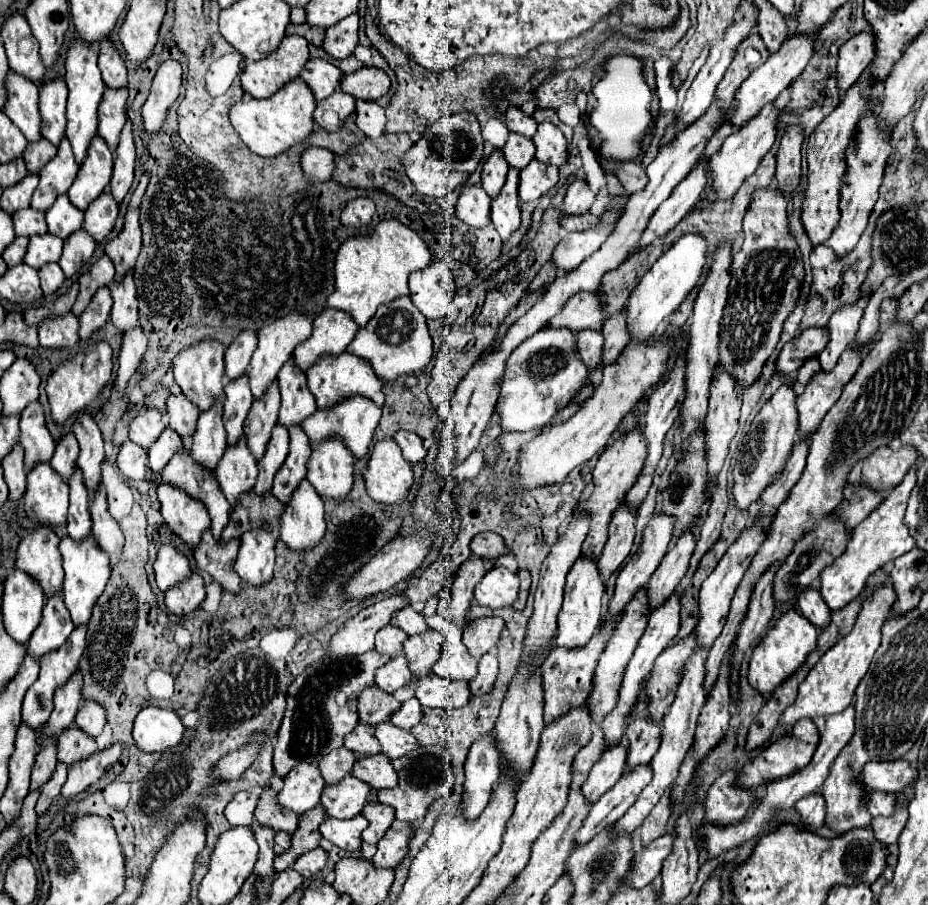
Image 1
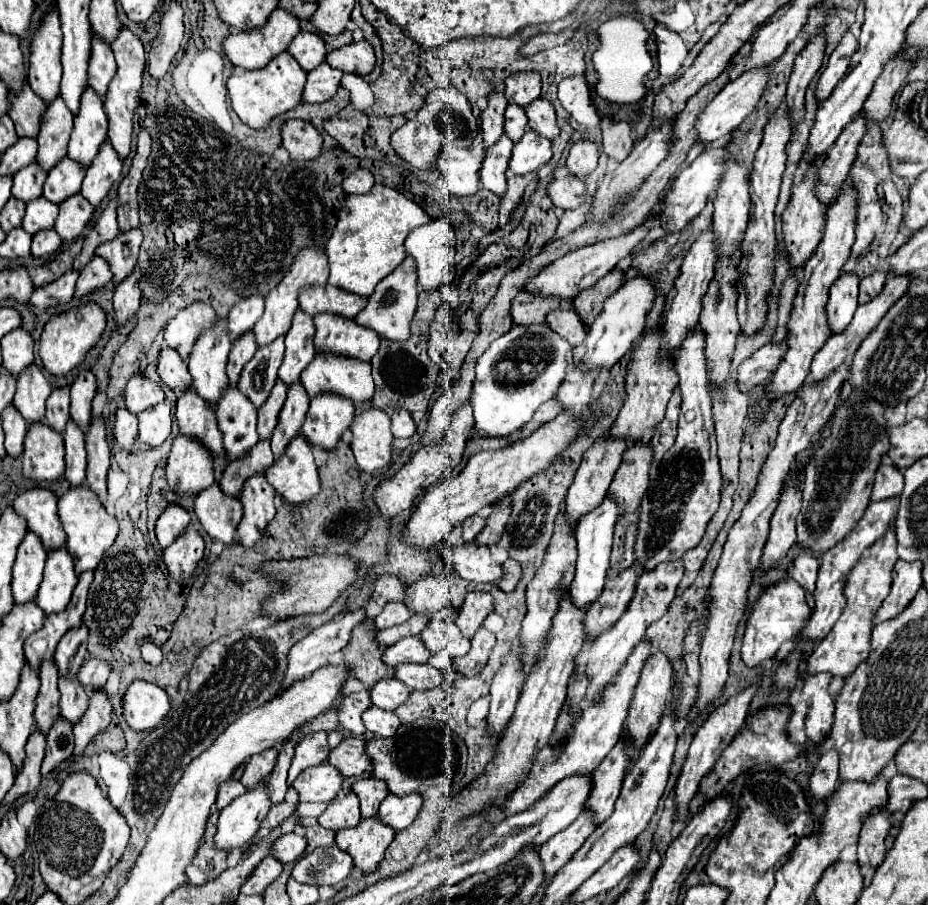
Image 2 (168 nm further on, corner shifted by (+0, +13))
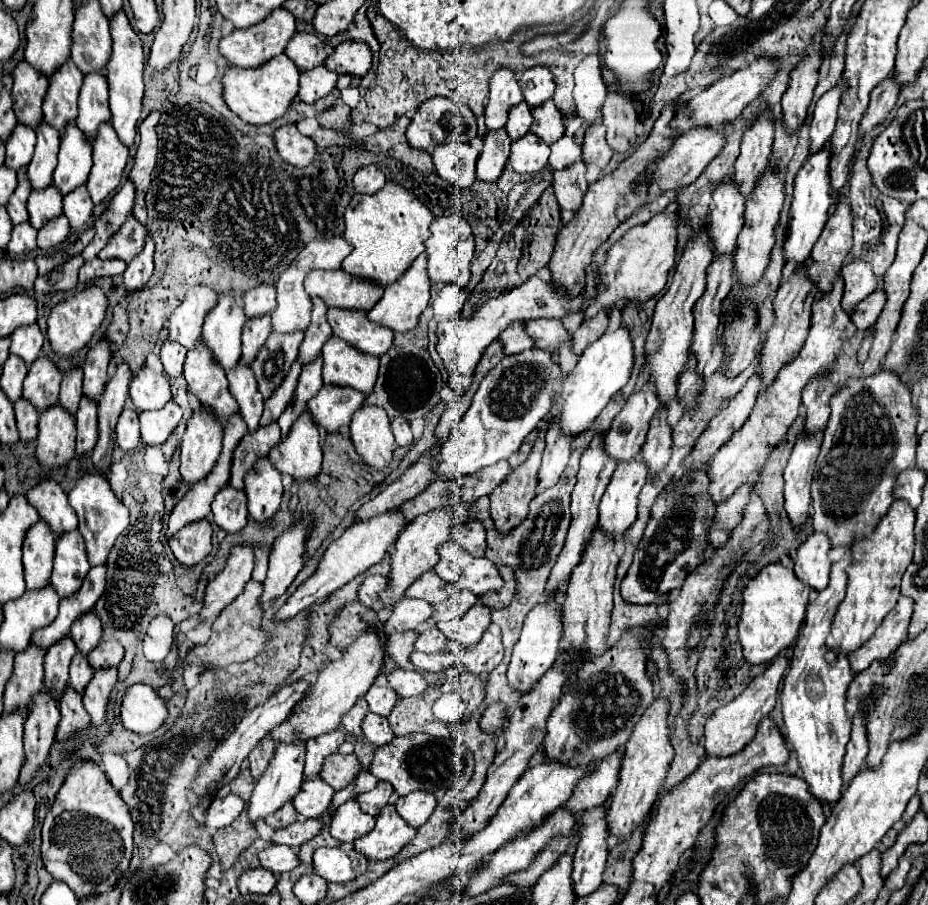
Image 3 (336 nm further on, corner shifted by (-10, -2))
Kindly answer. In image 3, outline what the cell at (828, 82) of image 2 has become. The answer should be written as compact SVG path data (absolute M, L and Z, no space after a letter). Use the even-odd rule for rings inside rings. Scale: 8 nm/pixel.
M841 80L837 86L833 86L831 90L827 90L813 112L813 120L811 120L811 152L817 152L833 134L835 130L835 122L837 122L837 110L841 104L841 96L847 90L845 80Z

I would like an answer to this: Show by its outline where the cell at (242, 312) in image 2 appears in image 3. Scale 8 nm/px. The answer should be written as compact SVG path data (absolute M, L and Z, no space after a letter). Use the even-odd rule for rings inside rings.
M257 286L243 294L243 306L247 318L261 318L273 312L277 306L275 302L275 288L273 286Z

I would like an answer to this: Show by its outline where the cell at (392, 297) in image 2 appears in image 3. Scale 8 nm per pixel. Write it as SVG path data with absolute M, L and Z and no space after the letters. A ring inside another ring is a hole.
M425 254L417 256L417 260L409 266L409 270L405 272L405 276L401 280L397 280L397 284L391 284L389 288L385 288L383 298L377 302L377 308L373 308L367 316L371 322L385 326L393 332L409 332L417 326L421 312L427 308L429 302L429 278L425 272Z

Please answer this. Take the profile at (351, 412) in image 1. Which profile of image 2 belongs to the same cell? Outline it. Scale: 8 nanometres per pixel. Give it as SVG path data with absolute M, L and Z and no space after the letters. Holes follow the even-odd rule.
M315 357L303 371L301 381L311 397L323 391L333 391L349 397L353 403L363 403L373 397L371 365L367 361L351 361L351 357Z

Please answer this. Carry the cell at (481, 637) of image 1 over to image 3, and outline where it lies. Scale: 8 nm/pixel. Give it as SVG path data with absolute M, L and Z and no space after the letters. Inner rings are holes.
M473 606L463 618L457 618L451 622L439 622L437 628L449 640L455 640L459 646L469 648L469 646L475 646L477 640L483 638L489 624L491 624L491 608Z

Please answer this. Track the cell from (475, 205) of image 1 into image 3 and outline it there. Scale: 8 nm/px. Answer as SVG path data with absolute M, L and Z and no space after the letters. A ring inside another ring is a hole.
M449 142L433 148L433 164L437 174L463 190L469 190L475 184L477 158L479 150L463 142Z

